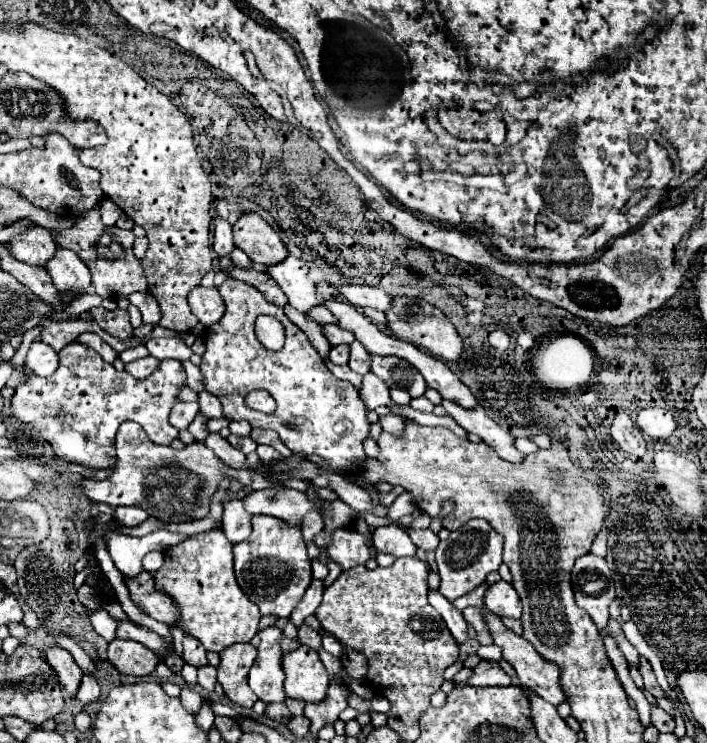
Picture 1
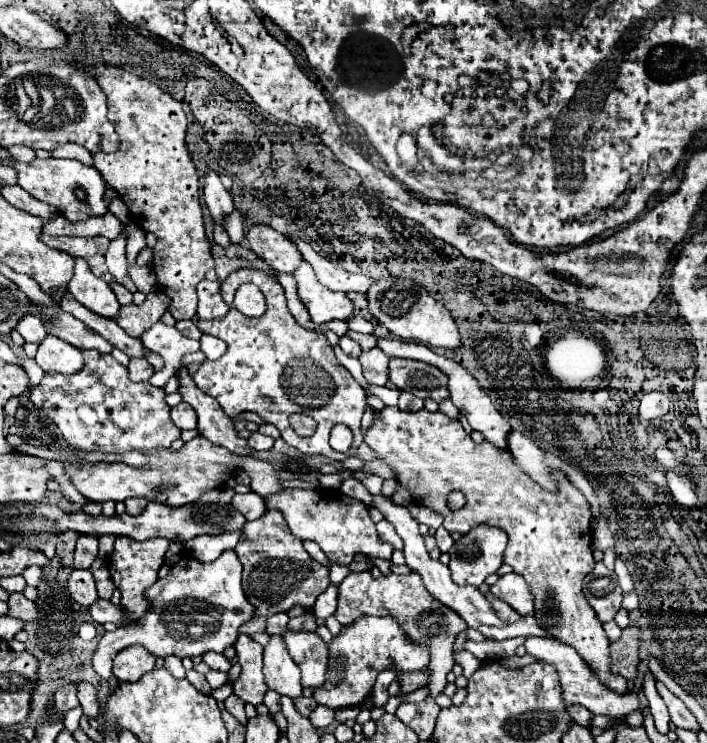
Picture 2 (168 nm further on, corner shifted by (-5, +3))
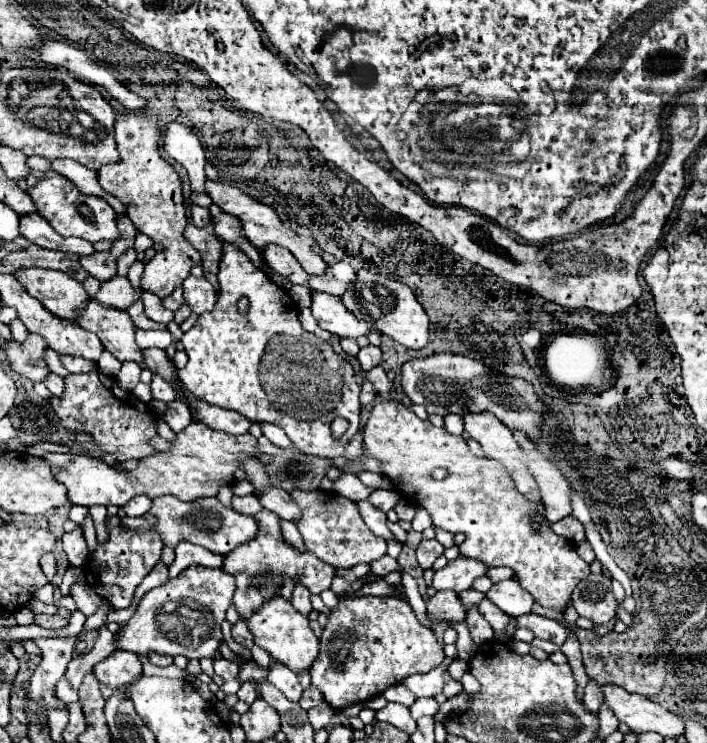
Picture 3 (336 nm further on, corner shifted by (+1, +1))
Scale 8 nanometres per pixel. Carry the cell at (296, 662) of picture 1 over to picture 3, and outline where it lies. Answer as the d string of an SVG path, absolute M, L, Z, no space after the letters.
M276 594L274 598L266 600L248 620L248 630L254 636L254 644L258 644L260 648L264 648L274 660L282 662L284 666L288 666L292 672L300 674L304 670L310 670L312 662L316 660L318 654L318 638L310 628L310 620L300 614L290 600L282 598L280 594Z

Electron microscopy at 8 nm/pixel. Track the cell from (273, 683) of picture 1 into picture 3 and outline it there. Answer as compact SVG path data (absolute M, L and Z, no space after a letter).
M276 664L270 668L268 682L272 682L290 702L298 702L302 696L302 686L298 684L298 676L284 664Z

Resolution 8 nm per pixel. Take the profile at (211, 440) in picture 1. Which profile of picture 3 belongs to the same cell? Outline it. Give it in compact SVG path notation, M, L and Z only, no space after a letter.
M268 488L264 494L258 496L258 500L266 510L272 510L282 520L288 520L288 522L296 524L298 518L300 518L300 508L286 490Z

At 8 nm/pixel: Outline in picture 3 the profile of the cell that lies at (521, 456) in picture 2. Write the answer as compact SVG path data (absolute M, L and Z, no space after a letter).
M534 450L528 454L530 454L528 468L540 486L542 502L546 508L546 520L558 522L570 516L572 514L572 500L570 500L572 488L562 476L562 472L552 462L548 462L540 452Z

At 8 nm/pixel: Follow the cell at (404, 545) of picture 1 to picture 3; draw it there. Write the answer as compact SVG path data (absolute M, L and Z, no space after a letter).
M362 500L358 502L358 508L360 508L360 516L362 520L366 522L366 526L376 534L376 536L382 536L382 538L392 538L392 532L388 528L388 520L386 520L386 514L378 508L374 508L368 500Z

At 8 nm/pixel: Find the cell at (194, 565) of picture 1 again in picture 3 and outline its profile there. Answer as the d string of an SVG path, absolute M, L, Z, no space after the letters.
M192 564L184 572L180 572L178 578L168 580L166 584L150 590L140 600L136 614L120 630L120 636L116 638L116 646L118 648L126 646L126 650L132 650L138 654L148 654L150 650L156 650L160 654L170 654L170 656L184 654L188 658L198 658L198 660L212 658L222 642L220 626L228 606L232 604L232 596L234 596L234 578L230 574L226 574L222 568L206 568L206 566Z

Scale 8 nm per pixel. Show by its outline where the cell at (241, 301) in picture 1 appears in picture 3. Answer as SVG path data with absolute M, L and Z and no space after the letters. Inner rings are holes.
M222 238L220 242L218 302L182 336L180 342L190 360L178 370L178 378L208 404L240 412L250 422L280 426L304 454L322 458L342 456L344 446L360 428L360 386L354 378L352 364L346 356L336 354L326 340L300 326L296 314L298 306L288 292L276 286L268 274L258 270L236 244ZM242 298L248 300L246 314L238 310ZM266 348L284 350L266 354ZM302 374L324 374L324 386L316 380L304 380ZM338 416L348 420L348 430L342 438L334 438L330 432L330 424Z

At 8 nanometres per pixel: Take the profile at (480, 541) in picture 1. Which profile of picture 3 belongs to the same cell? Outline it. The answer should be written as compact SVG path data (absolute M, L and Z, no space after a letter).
M460 556L452 562L448 562L442 570L438 570L434 574L434 588L436 590L468 590L472 586L472 582L480 576L486 576L488 566L484 562Z

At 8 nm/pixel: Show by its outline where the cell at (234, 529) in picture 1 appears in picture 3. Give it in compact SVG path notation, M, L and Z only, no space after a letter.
M254 494L234 496L234 498L232 498L232 506L234 506L236 512L248 514L248 516L254 516L256 512L262 510L262 506L260 506L260 502L256 502L256 496L254 496Z

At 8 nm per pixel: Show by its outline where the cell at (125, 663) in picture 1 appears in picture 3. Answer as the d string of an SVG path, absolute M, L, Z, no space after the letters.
M116 650L104 662L98 662L92 672L102 684L110 688L124 688L142 676L142 664L134 652Z

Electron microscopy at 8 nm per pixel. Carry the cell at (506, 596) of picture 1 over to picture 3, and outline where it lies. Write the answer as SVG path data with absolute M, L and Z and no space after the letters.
M512 578L494 584L486 592L486 598L490 602L494 602L508 616L530 614L532 612L532 604L534 604L534 598L516 580L512 580Z

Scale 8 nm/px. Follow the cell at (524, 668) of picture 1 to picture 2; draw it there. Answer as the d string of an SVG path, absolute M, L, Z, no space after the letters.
M528 636L524 642L526 654L530 654L534 660L550 664L556 668L560 682L562 682L562 698L566 704L580 704L586 706L592 714L606 714L606 716L628 716L634 710L640 710L640 702L636 698L636 694L624 694L618 696L614 692L610 692L592 672L590 668L586 668L586 662L578 656L578 652L574 652L574 648L558 644L556 640L550 638L540 638L540 636Z

